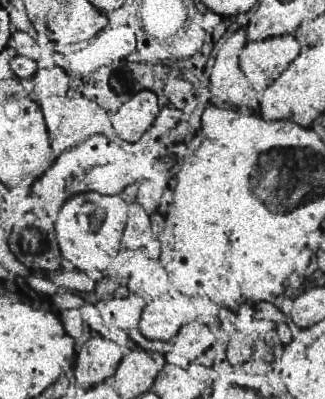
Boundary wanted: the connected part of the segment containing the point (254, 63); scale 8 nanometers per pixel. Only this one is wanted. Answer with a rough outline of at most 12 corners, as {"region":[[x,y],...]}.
{"region":[[292,34],[250,40],[240,66],[266,90],[300,54]]}

